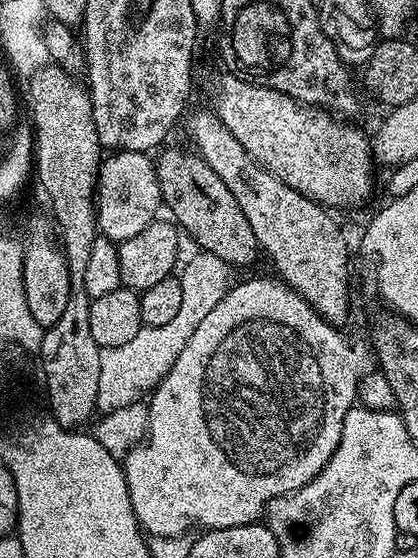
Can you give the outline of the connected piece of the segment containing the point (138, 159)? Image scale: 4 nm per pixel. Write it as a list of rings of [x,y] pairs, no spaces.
[[[121,150],[112,152],[101,161],[96,184],[96,224],[103,237],[117,244],[130,240],[130,236],[138,236],[138,232],[142,232],[142,228],[157,221],[159,214],[156,213],[159,210],[162,210],[162,203],[158,188],[158,176],[156,175],[156,163],[145,151]]]

